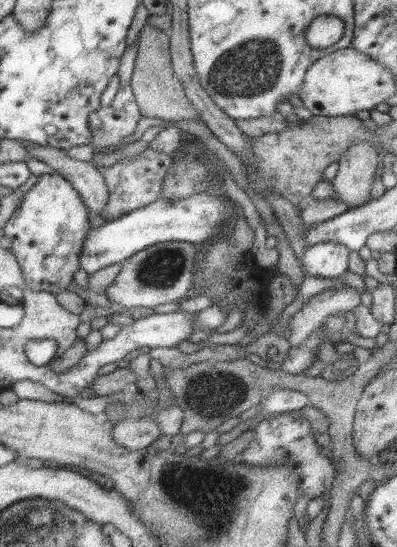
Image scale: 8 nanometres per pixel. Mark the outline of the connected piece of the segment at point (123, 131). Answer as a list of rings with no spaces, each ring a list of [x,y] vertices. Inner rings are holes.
[[[134,40],[134,43],[124,51],[121,56],[116,75],[119,78],[119,86],[117,92],[108,106],[100,106],[96,112],[88,113],[87,126],[90,128],[90,144],[95,149],[111,150],[120,143],[129,140],[129,136],[136,127],[136,122],[140,119],[140,112],[138,111],[138,104],[134,100],[134,94],[130,89],[130,75],[134,69],[134,61],[137,57],[139,42]]]

